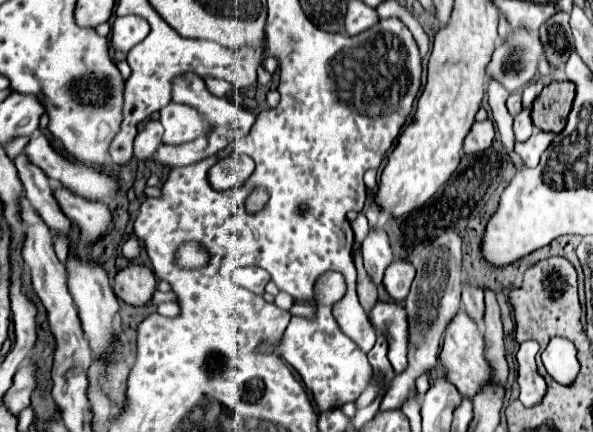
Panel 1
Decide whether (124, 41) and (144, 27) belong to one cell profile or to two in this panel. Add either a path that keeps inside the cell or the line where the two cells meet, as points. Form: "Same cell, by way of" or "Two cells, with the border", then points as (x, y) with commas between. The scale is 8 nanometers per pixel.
Same cell, by way of (126, 42)

